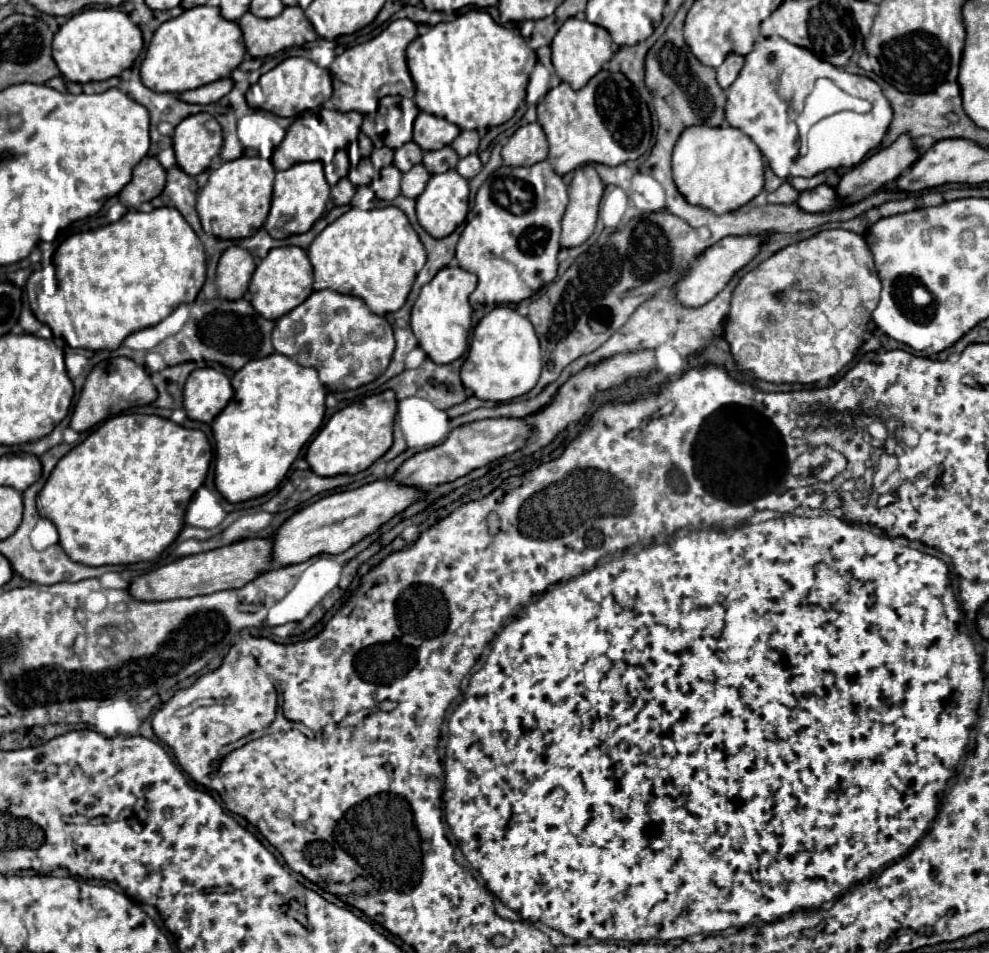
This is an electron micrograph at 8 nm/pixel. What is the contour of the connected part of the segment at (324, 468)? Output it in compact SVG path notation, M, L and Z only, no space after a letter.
M384 390L380 394L366 396L364 400L338 410L324 424L324 428L316 434L316 438L310 442L306 450L306 460L310 468L318 476L340 476L340 474L356 474L372 466L392 446L396 404L398 404L396 394L392 390Z

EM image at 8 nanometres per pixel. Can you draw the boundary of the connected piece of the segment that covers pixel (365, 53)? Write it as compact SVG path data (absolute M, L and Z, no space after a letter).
M394 20L386 30L382 30L370 42L348 48L344 54L336 56L330 64L334 94L329 100L329 107L338 112L360 112L370 114L378 108L378 100L384 96L404 96L412 98L412 78L406 66L406 46L418 36L416 24L412 20Z

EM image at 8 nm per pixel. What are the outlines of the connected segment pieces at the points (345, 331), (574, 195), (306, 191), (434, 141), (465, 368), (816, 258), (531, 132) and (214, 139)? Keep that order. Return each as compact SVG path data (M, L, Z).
M320 290L312 292L308 300L276 320L272 344L276 352L298 356L302 366L316 368L322 384L334 392L352 390L376 380L390 364L394 334L388 320L370 312L360 298Z
M588 164L574 172L572 184L568 186L570 204L562 218L562 238L564 248L580 246L590 238L598 218L598 204L604 192L604 184L598 172Z
M302 162L284 172L276 172L272 208L264 222L264 228L276 240L284 240L294 234L304 234L312 228L312 224L318 218L324 215L328 198L330 198L330 186L326 182L324 167L320 162Z
M420 112L414 122L414 142L424 150L440 150L448 146L456 136L460 134L460 128L450 124L444 118L438 118L428 112Z
M496 306L478 322L468 358L460 368L460 378L464 382L464 388L472 390L476 398L506 402L530 392L536 386L542 370L540 362L540 344L530 320L526 316L520 316L516 310Z
M840 228L838 230L822 230L822 232L814 234L812 238L806 238L798 244L790 244L790 246L778 250L776 254L766 258L760 266L756 266L748 274L744 274L732 292L730 310L724 318L722 330L724 330L726 342L730 344L730 354L732 354L736 368L740 372L748 374L754 380L764 380L764 382L772 382L772 384L808 384L808 386L814 386L814 384L832 380L836 374L840 374L844 370L846 364L850 364L854 360L856 352L864 344L864 334L866 334L868 322L872 320L872 310L876 310L878 302L880 302L880 278L876 274L874 260L872 260L872 254L870 254L866 240L860 234L850 232L850 230L840 230Z
M536 122L520 126L502 148L504 166L532 166L546 160L546 156L548 140L544 136L544 130Z
M194 114L184 118L172 136L178 166L196 176L208 170L212 158L222 148L222 128L210 114Z

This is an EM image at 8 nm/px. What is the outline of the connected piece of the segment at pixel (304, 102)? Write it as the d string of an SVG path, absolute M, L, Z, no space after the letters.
M286 58L276 68L260 76L258 82L246 93L246 101L254 109L272 112L276 116L295 118L304 110L314 110L324 104L324 98L320 96L320 76L322 68L318 68L312 60Z

